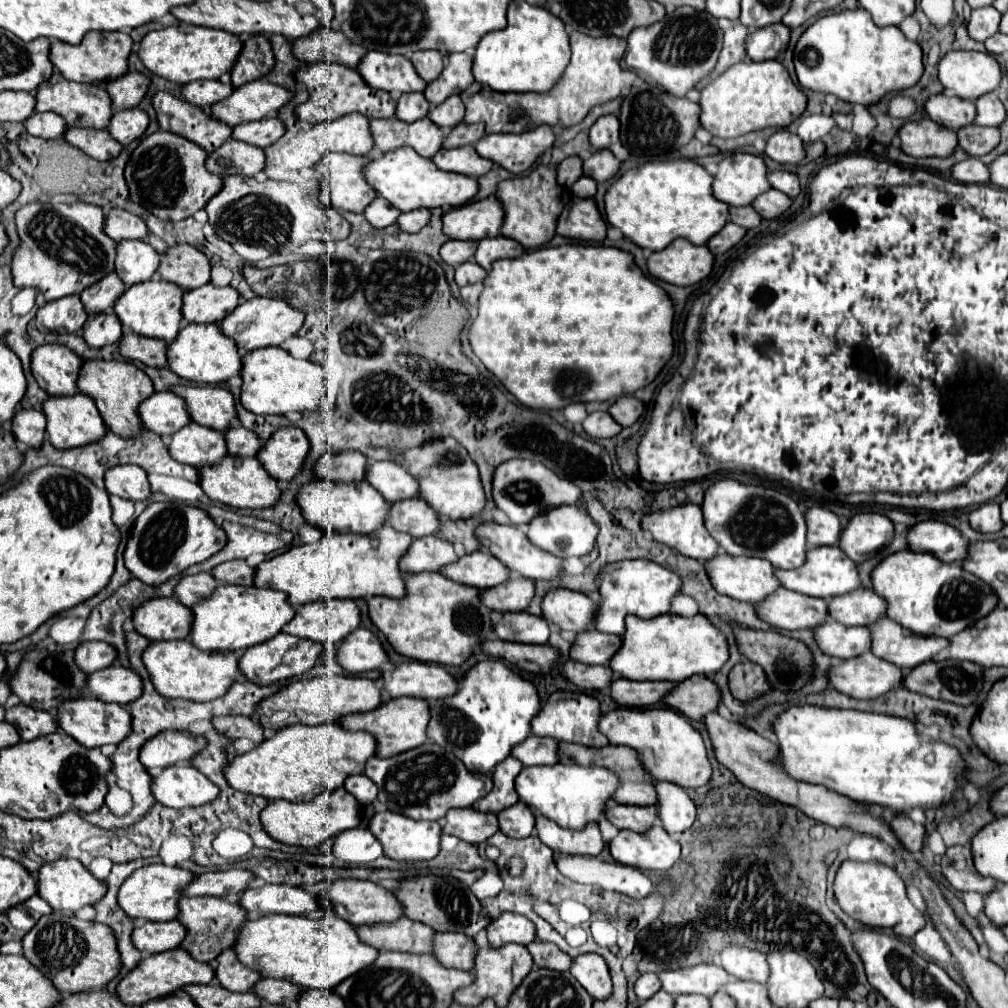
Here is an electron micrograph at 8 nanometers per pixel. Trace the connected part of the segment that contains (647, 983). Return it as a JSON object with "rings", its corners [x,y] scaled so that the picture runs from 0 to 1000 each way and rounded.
{"rings":[[[636,966],[630,974],[630,986],[634,992],[646,990],[654,980],[656,980],[656,976],[654,976],[654,970],[650,966]]]}

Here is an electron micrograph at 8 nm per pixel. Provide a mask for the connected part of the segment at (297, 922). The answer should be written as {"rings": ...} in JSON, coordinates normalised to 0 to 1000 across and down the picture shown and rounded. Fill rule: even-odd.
{"rings":[[[322,905],[318,913],[289,907],[265,907],[251,913],[247,911],[237,923],[231,944],[239,956],[257,964],[261,970],[279,970],[297,976],[299,980],[313,982],[332,982],[342,970],[356,964],[376,948],[376,942],[360,937],[354,931],[346,915],[328,905]]]}

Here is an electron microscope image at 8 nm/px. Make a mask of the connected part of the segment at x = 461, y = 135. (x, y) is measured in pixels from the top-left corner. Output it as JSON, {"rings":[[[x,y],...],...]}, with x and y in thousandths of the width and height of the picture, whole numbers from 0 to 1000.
{"rings":[[[453,123],[439,139],[439,147],[455,147],[463,143],[471,143],[477,135],[481,135],[479,123]]]}

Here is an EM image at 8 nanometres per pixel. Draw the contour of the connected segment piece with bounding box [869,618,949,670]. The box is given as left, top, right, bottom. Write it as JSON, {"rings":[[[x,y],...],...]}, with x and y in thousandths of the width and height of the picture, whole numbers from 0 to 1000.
{"rings":[[[882,613],[872,615],[872,619],[862,623],[866,629],[864,647],[880,657],[890,659],[896,665],[906,665],[912,659],[922,657],[936,643],[941,643],[939,633],[912,631]]]}

